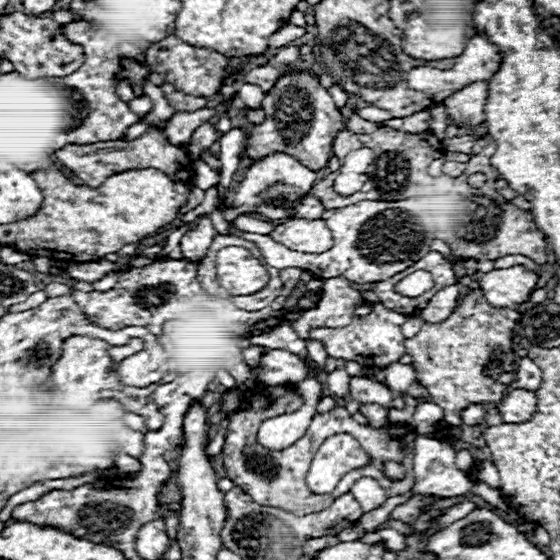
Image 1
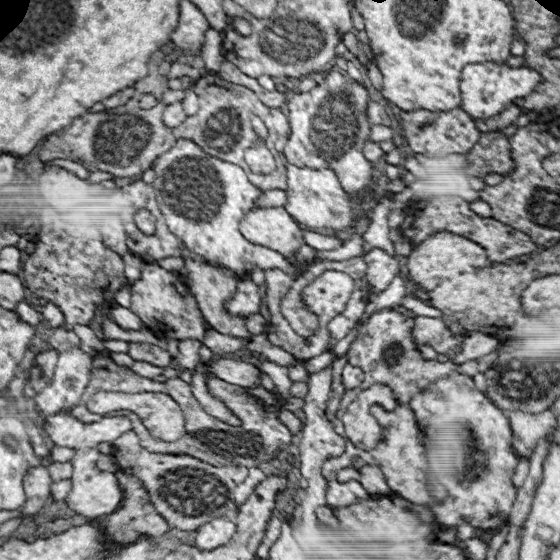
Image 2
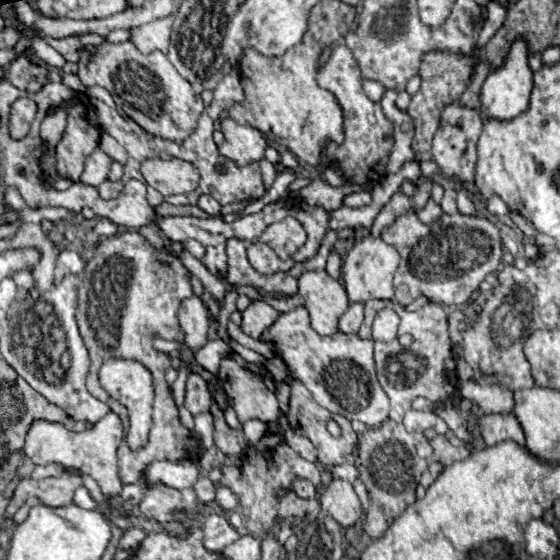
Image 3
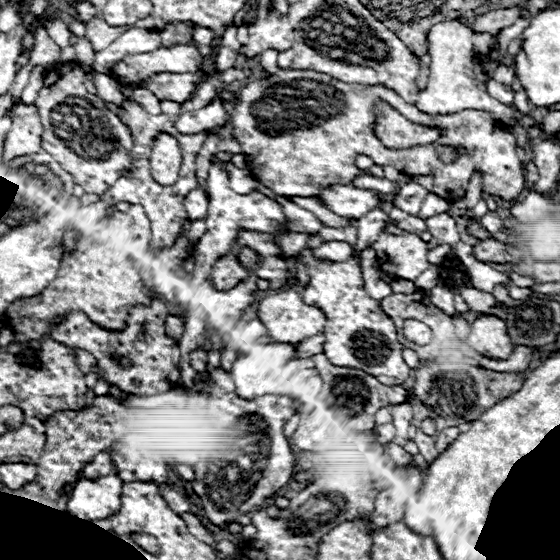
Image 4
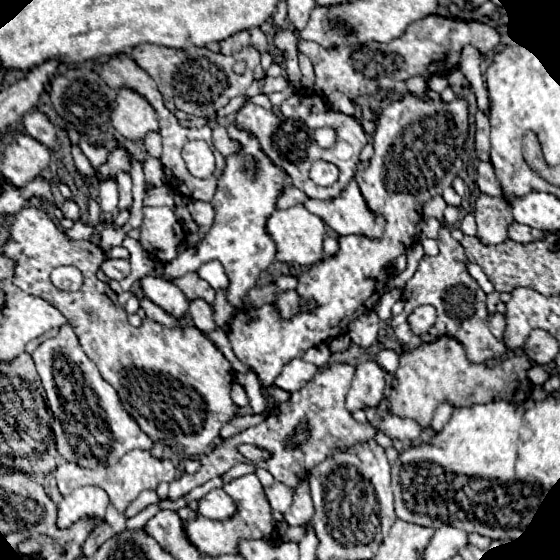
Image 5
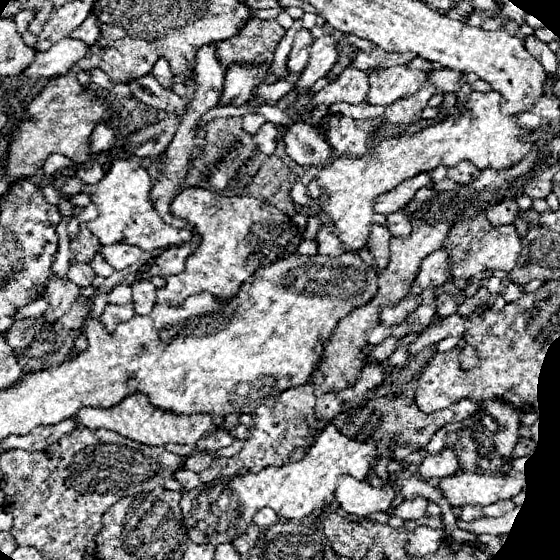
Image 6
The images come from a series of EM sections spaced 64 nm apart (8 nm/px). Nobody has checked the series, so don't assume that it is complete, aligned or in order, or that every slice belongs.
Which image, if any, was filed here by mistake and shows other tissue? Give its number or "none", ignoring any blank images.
6

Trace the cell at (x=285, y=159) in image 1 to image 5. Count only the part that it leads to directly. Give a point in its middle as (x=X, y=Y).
(x=350, y=214)

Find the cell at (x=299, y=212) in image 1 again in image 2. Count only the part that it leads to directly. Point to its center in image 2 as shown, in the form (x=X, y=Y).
(x=270, y=199)

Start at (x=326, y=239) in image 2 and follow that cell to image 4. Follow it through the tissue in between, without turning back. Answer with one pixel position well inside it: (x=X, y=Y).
(x=252, y=328)

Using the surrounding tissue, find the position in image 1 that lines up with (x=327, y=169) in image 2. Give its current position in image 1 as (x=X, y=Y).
(x=283, y=158)

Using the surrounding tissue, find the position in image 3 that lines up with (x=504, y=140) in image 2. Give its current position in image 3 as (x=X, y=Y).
(x=457, y=68)

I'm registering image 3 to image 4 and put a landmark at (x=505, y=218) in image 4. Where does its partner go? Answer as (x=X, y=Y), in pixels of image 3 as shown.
(x=223, y=512)

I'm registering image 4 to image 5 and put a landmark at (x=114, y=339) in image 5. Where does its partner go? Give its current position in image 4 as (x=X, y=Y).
(x=368, y=123)

